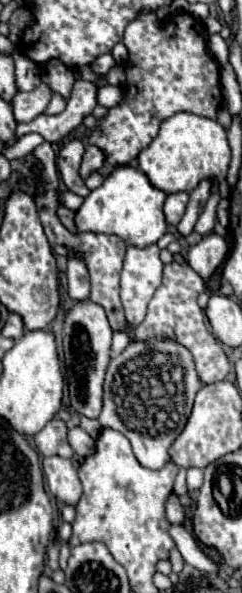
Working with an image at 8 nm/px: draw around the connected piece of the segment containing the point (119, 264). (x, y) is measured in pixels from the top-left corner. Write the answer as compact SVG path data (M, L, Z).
M53 184L53 192L45 192L43 196L35 196L35 204L37 204L37 212L39 212L39 218L41 218L41 224L43 224L43 230L45 230L45 236L49 238L49 244L51 246L65 246L69 250L69 254L79 254L89 270L89 276L91 276L91 296L89 300L99 304L107 318L109 318L109 324L115 332L119 330L125 330L125 316L123 316L123 306L121 306L121 300L119 300L119 274L123 270L123 258L125 258L125 250L127 250L127 244L119 238L119 236L107 236L107 234L93 234L93 232L69 232L57 218L57 206L59 206L59 200L57 200L57 188L59 184Z

